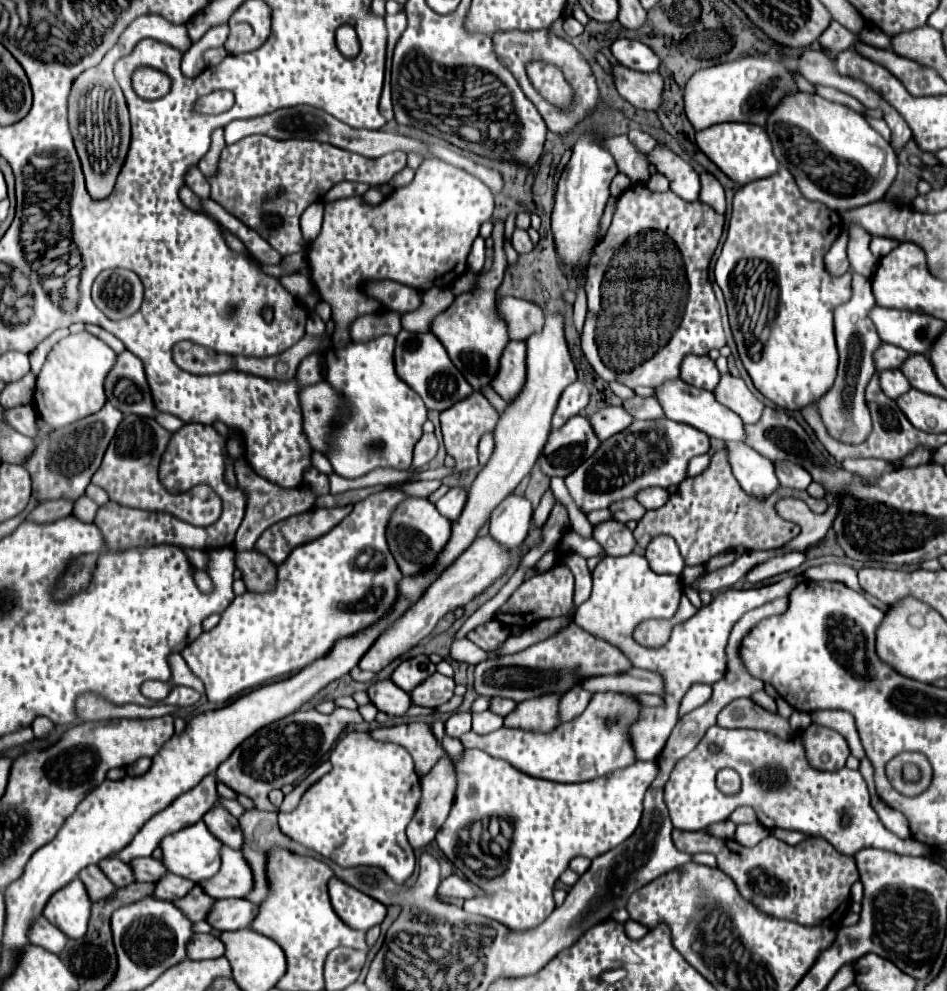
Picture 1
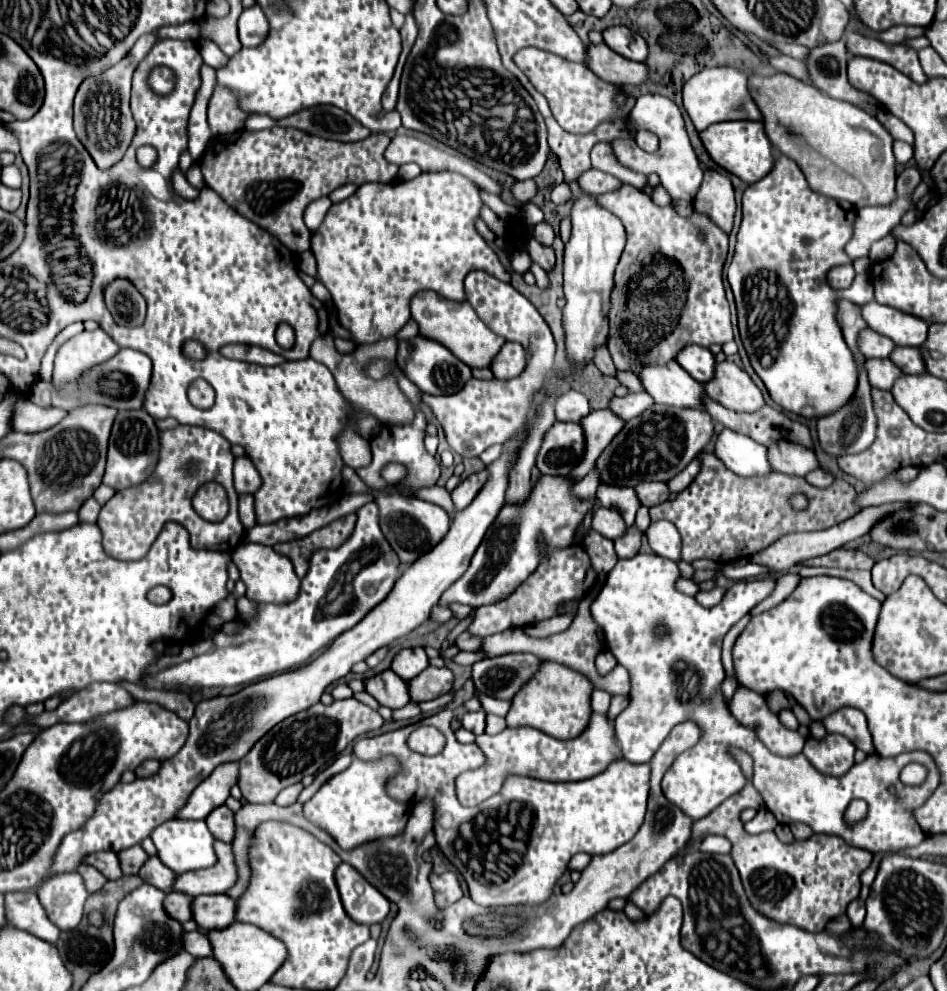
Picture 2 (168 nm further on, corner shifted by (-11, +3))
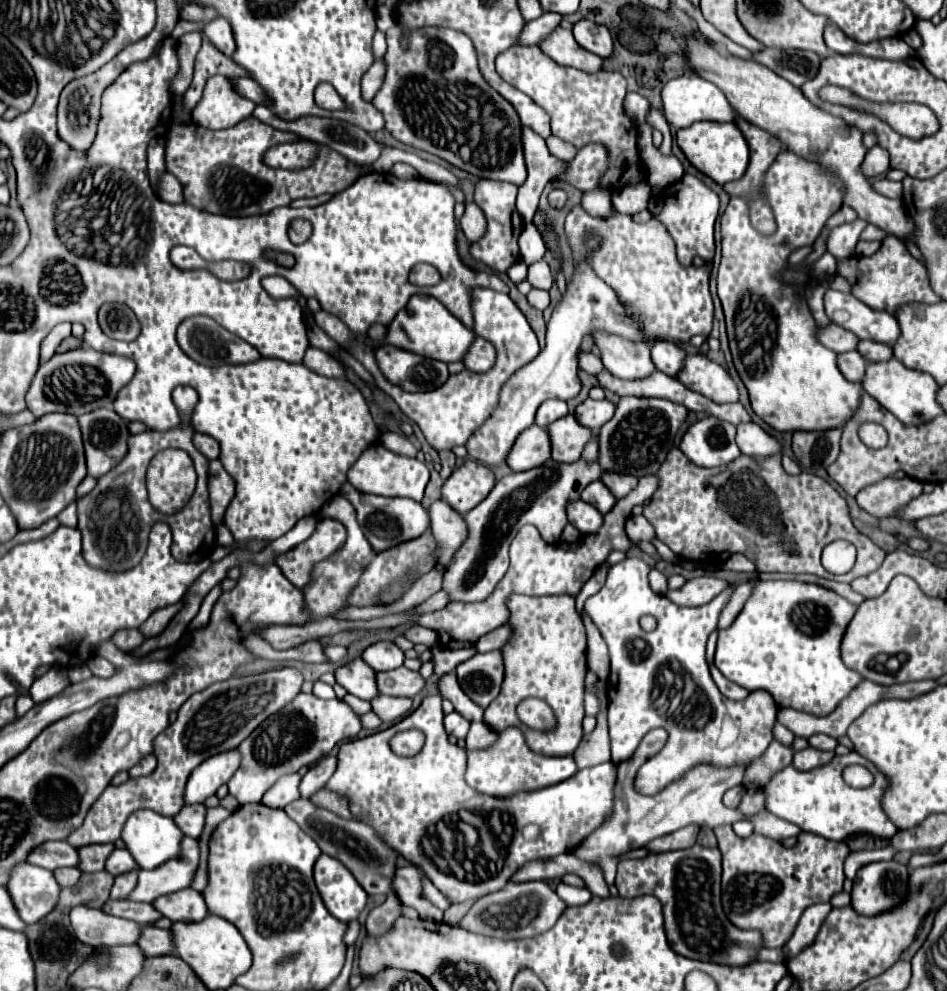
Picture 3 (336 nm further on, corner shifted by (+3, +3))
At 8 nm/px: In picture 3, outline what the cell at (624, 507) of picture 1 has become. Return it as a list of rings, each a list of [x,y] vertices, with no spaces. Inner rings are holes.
[[[592,481],[592,483],[582,491],[580,499],[586,501],[586,503],[592,503],[602,515],[608,513],[608,511],[614,507],[614,503],[616,503],[616,497],[608,491],[608,487],[606,487],[602,481]]]

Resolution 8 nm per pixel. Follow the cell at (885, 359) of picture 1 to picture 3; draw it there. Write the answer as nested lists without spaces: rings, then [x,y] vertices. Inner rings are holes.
[[[830,323],[826,327],[818,327],[818,341],[836,353],[844,353],[844,351],[852,351],[856,347],[858,337],[846,329]]]

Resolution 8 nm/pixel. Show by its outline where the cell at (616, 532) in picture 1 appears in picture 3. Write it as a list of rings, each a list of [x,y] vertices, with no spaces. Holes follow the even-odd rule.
[[[570,501],[570,505],[566,507],[566,515],[568,515],[568,523],[572,523],[582,535],[598,531],[598,527],[602,525],[602,513],[598,509],[594,509],[590,503],[584,501]]]

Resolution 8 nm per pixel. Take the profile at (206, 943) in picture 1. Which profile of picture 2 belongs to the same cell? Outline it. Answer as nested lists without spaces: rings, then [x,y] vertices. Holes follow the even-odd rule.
[[[200,931],[186,933],[184,935],[184,947],[194,957],[210,957],[212,955],[212,943],[210,943],[210,939],[208,939],[208,935],[204,935]]]

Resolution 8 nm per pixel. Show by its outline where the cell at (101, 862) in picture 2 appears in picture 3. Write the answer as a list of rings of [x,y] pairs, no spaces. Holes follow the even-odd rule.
[[[44,841],[42,845],[34,847],[34,851],[30,851],[26,861],[32,865],[54,871],[58,867],[76,867],[78,865],[78,853],[66,841]]]

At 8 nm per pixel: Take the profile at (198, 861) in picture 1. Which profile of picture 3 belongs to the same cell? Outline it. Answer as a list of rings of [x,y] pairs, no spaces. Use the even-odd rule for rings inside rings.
[[[138,809],[134,811],[122,829],[122,841],[126,843],[128,853],[132,855],[132,859],[136,861],[136,865],[140,869],[154,869],[158,865],[162,865],[168,859],[174,859],[174,855],[180,855],[180,839],[182,839],[182,831],[176,827],[176,823],[172,821],[172,817],[164,817],[158,815],[150,809]]]

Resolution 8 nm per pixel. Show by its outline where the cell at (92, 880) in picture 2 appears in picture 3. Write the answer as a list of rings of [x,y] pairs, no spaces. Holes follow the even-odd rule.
[[[62,867],[62,869],[54,871],[54,877],[56,877],[60,887],[72,887],[72,885],[78,883],[80,871],[76,867]]]

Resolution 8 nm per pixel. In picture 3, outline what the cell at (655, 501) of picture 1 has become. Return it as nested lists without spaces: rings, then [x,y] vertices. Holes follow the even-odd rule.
[[[604,471],[600,479],[602,479],[602,483],[610,489],[610,493],[616,499],[626,497],[638,485],[638,477],[634,477],[634,475],[622,475],[622,473],[614,473],[614,471]]]

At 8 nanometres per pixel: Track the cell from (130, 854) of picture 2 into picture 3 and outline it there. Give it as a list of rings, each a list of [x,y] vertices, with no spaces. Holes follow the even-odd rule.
[[[112,843],[106,845],[84,845],[78,847],[78,869],[84,873],[94,873],[94,871],[102,871],[104,863],[106,863],[106,855],[110,855],[110,851],[114,849]]]

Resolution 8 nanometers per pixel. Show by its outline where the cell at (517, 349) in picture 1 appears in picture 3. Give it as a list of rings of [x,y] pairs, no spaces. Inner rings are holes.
[[[476,337],[470,345],[470,349],[466,351],[462,363],[466,369],[470,371],[476,371],[476,373],[484,373],[488,371],[492,365],[494,365],[494,359],[496,359],[496,351],[494,347],[482,339],[482,337]]]

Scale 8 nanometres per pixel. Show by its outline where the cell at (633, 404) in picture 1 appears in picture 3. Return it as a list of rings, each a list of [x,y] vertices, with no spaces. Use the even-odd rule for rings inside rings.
[[[586,399],[584,403],[580,403],[574,411],[574,417],[580,425],[598,431],[606,421],[612,419],[614,415],[614,403],[610,403],[608,399],[602,401],[594,401],[594,399]]]

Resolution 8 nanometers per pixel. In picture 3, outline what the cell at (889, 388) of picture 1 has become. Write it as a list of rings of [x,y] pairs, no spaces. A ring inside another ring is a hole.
[[[846,351],[838,355],[838,369],[842,371],[842,375],[848,381],[860,381],[866,369],[866,361],[862,359],[862,355],[858,355],[858,351]]]

